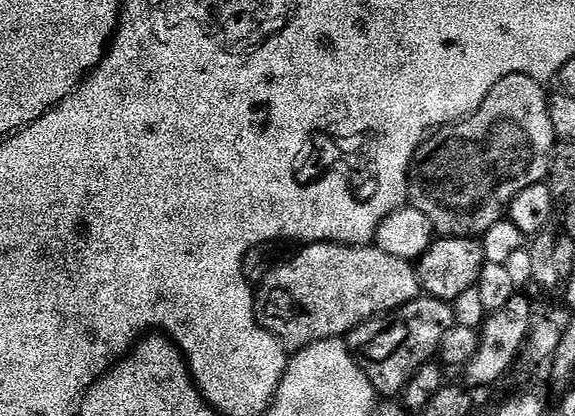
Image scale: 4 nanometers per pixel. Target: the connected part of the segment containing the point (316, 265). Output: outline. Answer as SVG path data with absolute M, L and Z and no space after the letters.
M314 242L297 250L300 251L293 253L288 261L279 263L254 290L256 323L293 351L302 350L312 342L325 342L331 338L343 339L364 322L387 316L393 310L421 297L416 266L398 256L382 252L375 244L341 246L338 242Z

